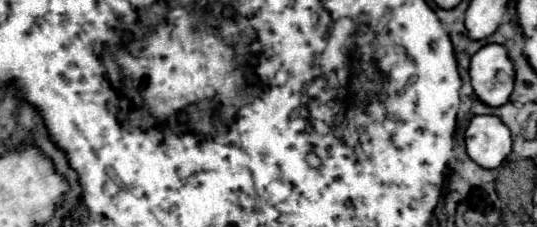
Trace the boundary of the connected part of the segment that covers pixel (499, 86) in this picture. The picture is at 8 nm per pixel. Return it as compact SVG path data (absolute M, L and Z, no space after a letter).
M487 44L471 58L471 86L487 106L501 106L513 92L513 62L501 44Z

